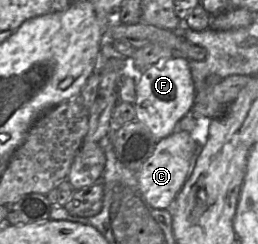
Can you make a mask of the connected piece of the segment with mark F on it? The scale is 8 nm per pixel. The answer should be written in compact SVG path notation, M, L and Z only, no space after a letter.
M169 58L164 62L150 66L142 74L136 72L135 84L136 100L134 109L136 120L149 129L156 141L175 132L179 120L190 113L196 96L189 60Z

